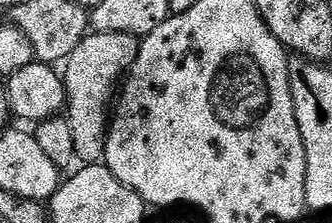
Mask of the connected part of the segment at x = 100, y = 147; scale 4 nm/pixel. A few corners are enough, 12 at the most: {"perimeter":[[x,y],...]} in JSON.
{"perimeter":[[91,32],[67,57],[65,117],[80,163],[106,159],[132,34]]}

